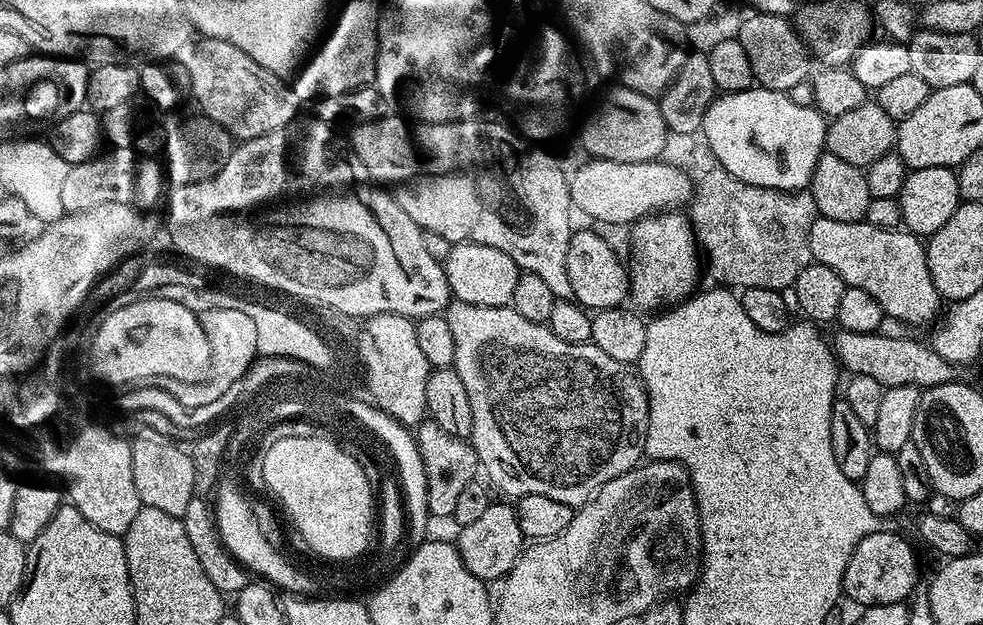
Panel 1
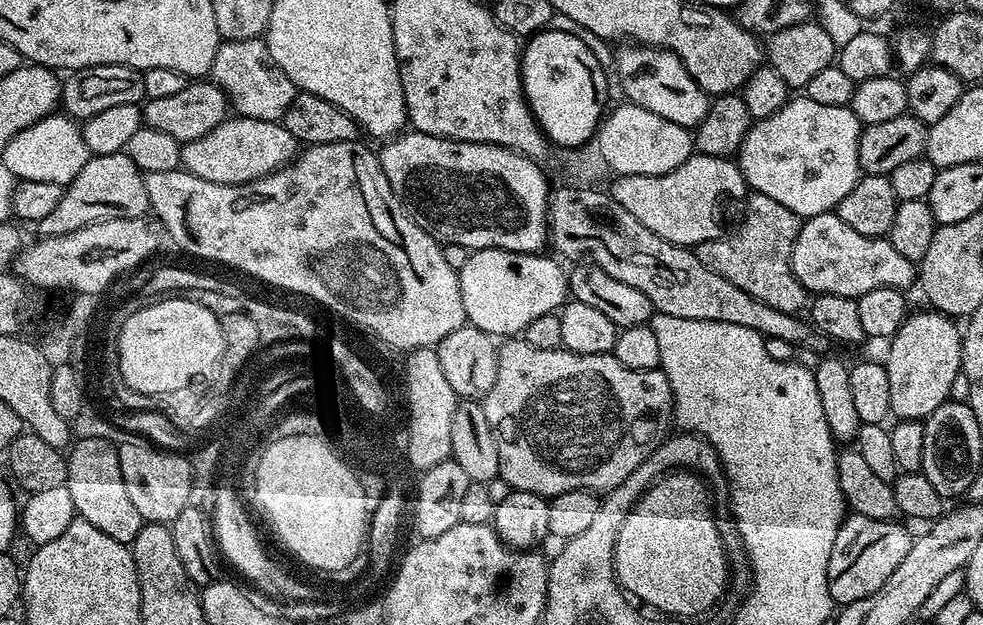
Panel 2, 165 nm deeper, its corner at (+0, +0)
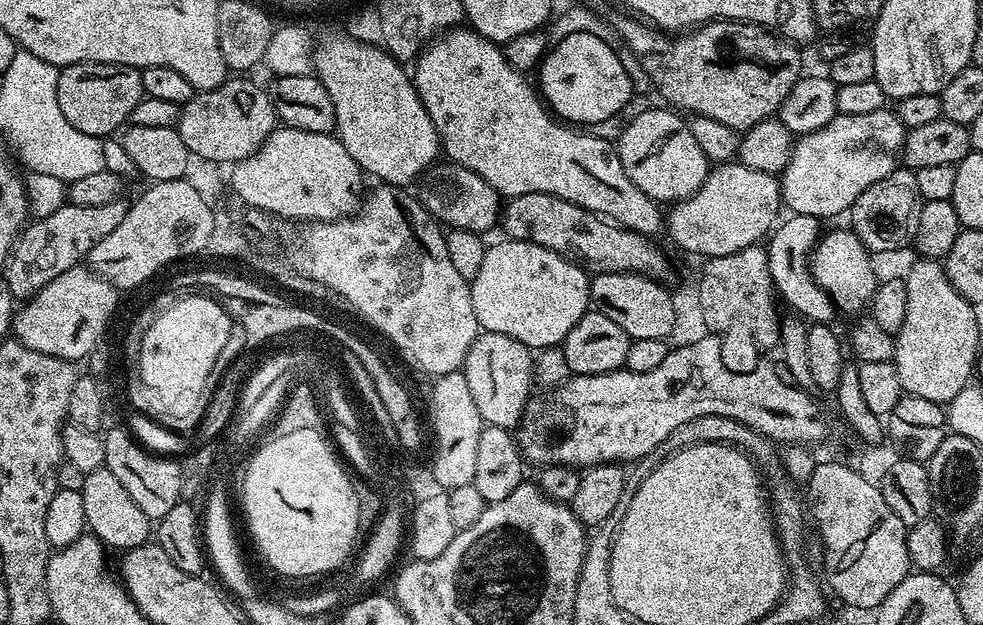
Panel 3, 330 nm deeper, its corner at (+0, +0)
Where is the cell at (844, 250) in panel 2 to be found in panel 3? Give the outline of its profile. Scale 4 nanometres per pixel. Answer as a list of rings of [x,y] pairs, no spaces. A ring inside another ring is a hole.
[[[789,215],[775,225],[774,231],[767,237],[768,265],[772,275],[772,287],[776,289],[779,299],[789,304],[795,315],[812,324],[827,324],[833,318],[832,300],[816,285],[812,278],[810,257],[821,235],[821,221],[815,216]],[[787,218],[789,220],[787,220]]]

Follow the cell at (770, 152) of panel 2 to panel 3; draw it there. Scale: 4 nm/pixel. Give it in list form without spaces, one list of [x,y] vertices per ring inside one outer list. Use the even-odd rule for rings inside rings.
[[[885,106],[874,110],[874,114],[837,114],[830,123],[822,126],[822,130],[814,130],[799,137],[792,145],[790,162],[778,176],[783,207],[798,216],[817,218],[836,216],[839,212],[840,215],[847,213],[854,198],[858,198],[866,186],[874,186],[878,178],[886,178],[886,174],[896,169],[900,148],[904,145],[905,131],[905,126],[896,117],[895,111]]]

